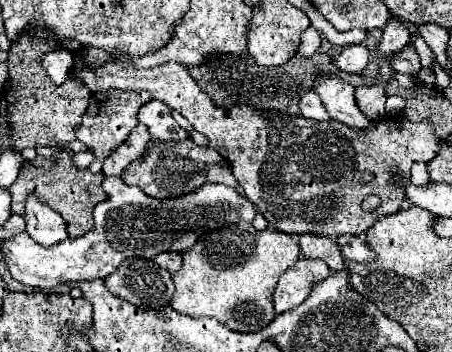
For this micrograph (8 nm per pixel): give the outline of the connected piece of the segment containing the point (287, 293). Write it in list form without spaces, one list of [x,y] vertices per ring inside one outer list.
[[[299,259],[291,269],[287,269],[273,293],[273,305],[277,313],[285,313],[301,305],[311,287],[323,279],[327,279],[331,269],[325,265],[325,261],[315,261],[315,259]]]

